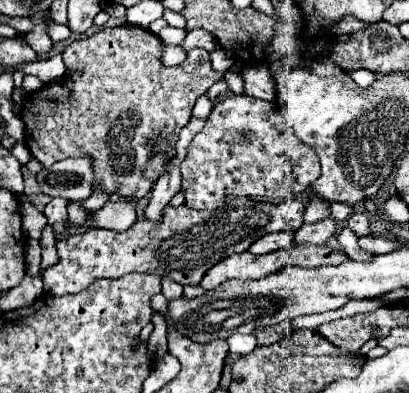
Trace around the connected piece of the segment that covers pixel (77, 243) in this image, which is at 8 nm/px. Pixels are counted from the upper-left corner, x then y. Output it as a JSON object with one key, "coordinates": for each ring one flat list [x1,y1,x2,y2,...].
{"coordinates":[[237,198,233,204,227,204,225,208,219,210,193,210,187,206,167,206,163,210,163,220,161,224,153,224,149,220,139,220,135,222,127,232,113,232,113,230,99,230,93,228,83,234,73,234,69,238,63,238,57,242,57,252,59,252,59,264,47,268,43,272,43,282,45,282,45,292,47,294,77,294,85,290,93,280,99,278,121,278,129,272,149,272,155,274,155,270,171,280,175,280,181,286,197,286,205,272,221,262,223,258,231,254,245,252,255,240,269,232,297,232,303,224,303,210,305,202,295,198,295,200,285,200,281,204,265,204,265,202,253,202,249,198]]}

